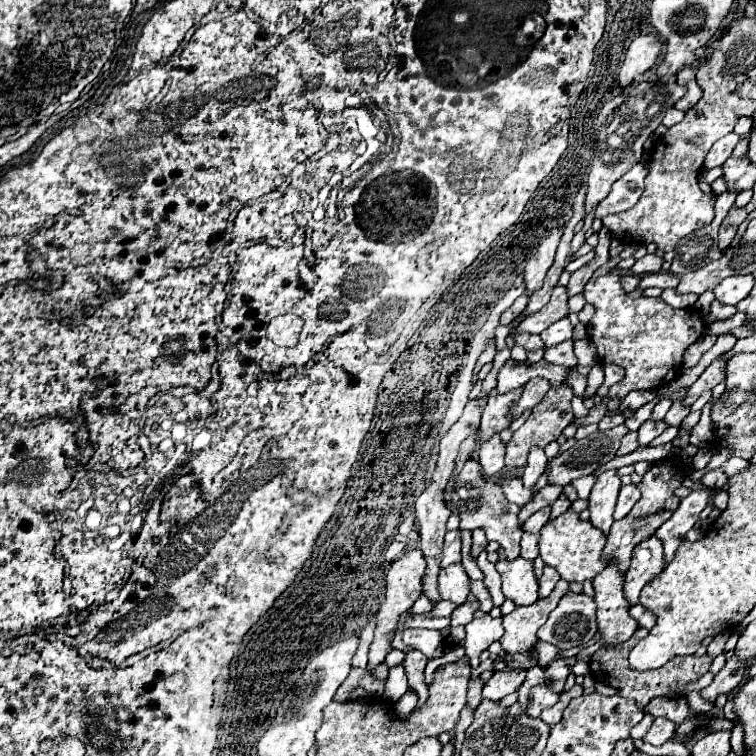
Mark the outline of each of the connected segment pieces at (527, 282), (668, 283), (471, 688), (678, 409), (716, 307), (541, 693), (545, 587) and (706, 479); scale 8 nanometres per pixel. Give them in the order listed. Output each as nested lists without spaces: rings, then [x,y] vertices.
[[[563,227],[554,230],[550,236],[546,236],[540,244],[538,244],[534,256],[530,258],[530,262],[526,264],[524,270],[524,286],[526,286],[526,294],[534,294],[538,292],[538,288],[542,288],[544,276],[548,272],[548,268],[554,262],[556,250],[560,242],[560,236],[563,234]]]
[[[658,272],[658,274],[646,274],[646,276],[642,276],[640,278],[640,284],[638,284],[638,292],[642,292],[644,288],[648,288],[648,286],[658,286],[658,288],[676,288],[676,284],[680,282],[680,278],[678,276],[674,276],[674,274],[670,274],[670,272]]]
[[[476,678],[476,680],[470,680],[470,684],[468,684],[468,708],[476,708],[478,704],[480,704],[480,700],[482,700],[482,686],[484,686],[484,682],[480,680],[480,678]]]
[[[678,400],[678,402],[672,404],[672,408],[668,410],[664,422],[666,422],[668,426],[680,426],[682,420],[688,416],[688,412],[690,412],[690,408],[684,408],[684,406],[680,404],[680,400]]]
[[[714,302],[712,308],[710,308],[710,316],[714,320],[726,320],[726,318],[732,318],[734,314],[736,314],[736,306],[728,306],[728,304]]]
[[[534,686],[530,690],[530,696],[532,696],[532,706],[528,708],[530,716],[540,716],[544,706],[554,706],[558,702],[558,694],[554,694],[552,690],[548,690],[544,686]]]
[[[544,566],[544,570],[542,570],[542,578],[540,578],[540,598],[542,596],[548,596],[550,592],[552,592],[552,588],[556,586],[556,582],[560,580],[560,576],[558,576],[558,572],[556,570],[552,570],[550,566]]]
[[[722,468],[710,470],[710,472],[706,472],[706,474],[700,478],[700,482],[702,482],[706,488],[710,488],[710,490],[722,490],[722,488],[728,484],[728,480],[730,480],[730,478],[724,474]]]

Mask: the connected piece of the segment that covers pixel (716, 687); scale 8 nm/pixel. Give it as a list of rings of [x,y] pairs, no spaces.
[[[732,656],[730,660],[726,660],[726,666],[714,676],[712,684],[700,690],[700,696],[704,700],[714,702],[720,694],[730,694],[740,684],[740,680],[744,676],[744,670],[746,670],[746,666],[736,662],[736,658]]]

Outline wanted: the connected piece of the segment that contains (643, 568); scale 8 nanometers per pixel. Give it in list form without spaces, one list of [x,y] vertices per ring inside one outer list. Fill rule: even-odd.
[[[652,536],[650,540],[642,540],[642,544],[634,548],[632,564],[624,574],[624,596],[630,604],[638,604],[640,590],[662,570],[662,566],[662,542],[656,536]]]

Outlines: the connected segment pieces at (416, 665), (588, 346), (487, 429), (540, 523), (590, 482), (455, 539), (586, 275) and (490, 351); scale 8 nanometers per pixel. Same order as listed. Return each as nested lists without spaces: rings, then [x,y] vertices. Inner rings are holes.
[[[408,650],[406,658],[404,658],[404,668],[406,668],[406,676],[408,676],[408,684],[410,688],[416,690],[418,694],[418,706],[426,702],[428,698],[428,688],[424,684],[424,668],[426,668],[426,658],[418,652],[418,650]]]
[[[588,338],[574,340],[574,354],[578,358],[578,366],[594,366],[598,362],[596,346]]]
[[[522,388],[518,390],[512,390],[508,394],[498,394],[496,390],[490,392],[488,396],[488,404],[482,412],[482,424],[480,424],[480,430],[478,430],[478,442],[486,442],[490,440],[490,436],[494,436],[496,432],[504,430],[510,426],[510,420],[506,418],[508,414],[508,408],[514,400],[518,400]]]
[[[550,506],[540,509],[538,512],[534,513],[524,524],[522,525],[522,530],[530,533],[538,533],[540,529],[547,523],[551,513]]]
[[[582,476],[582,478],[572,480],[572,486],[574,486],[576,492],[578,492],[578,498],[588,500],[590,490],[592,490],[592,486],[594,486],[594,480],[596,480],[596,476]]]
[[[448,532],[444,538],[444,556],[442,556],[442,568],[450,564],[458,564],[462,560],[460,556],[460,532]]]
[[[596,266],[580,268],[580,270],[576,270],[576,272],[572,274],[572,278],[570,278],[568,286],[566,286],[566,290],[568,290],[568,296],[576,296],[576,294],[580,294],[580,292],[584,290],[584,286],[586,286],[586,282],[590,280],[590,276],[592,276],[594,268],[596,268]]]
[[[489,342],[486,346],[486,350],[484,354],[478,358],[478,362],[476,362],[476,370],[474,370],[474,374],[478,374],[478,370],[484,366],[484,364],[488,364],[488,362],[492,362],[494,357],[496,356],[496,345],[495,342]]]

